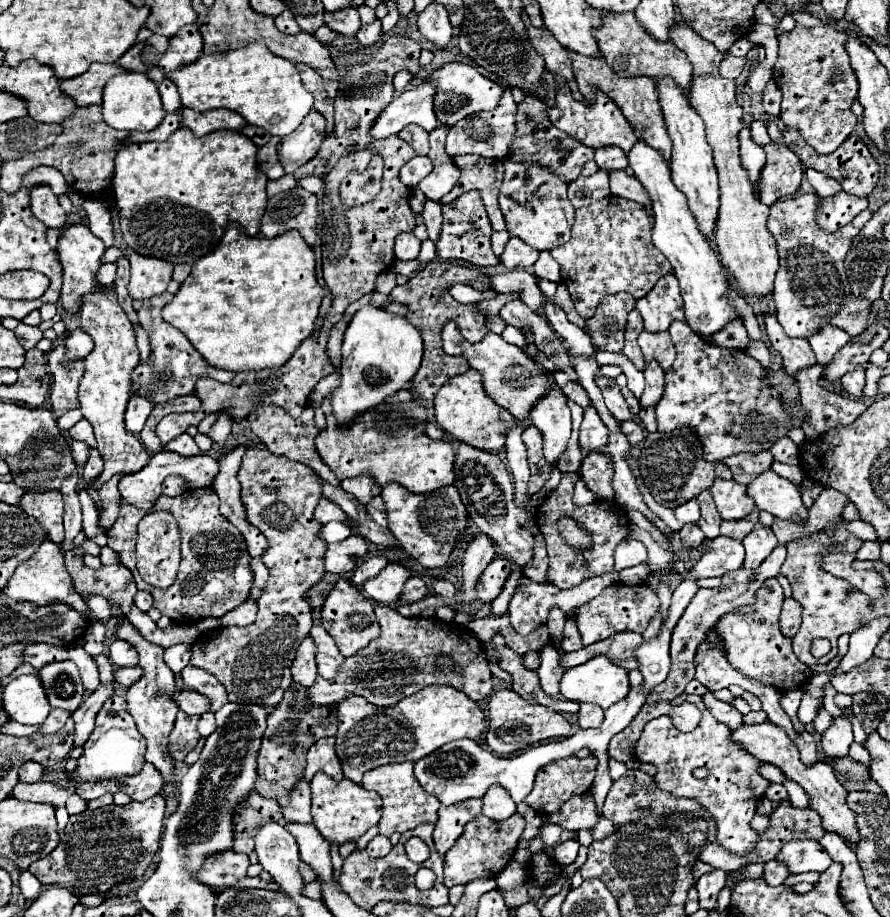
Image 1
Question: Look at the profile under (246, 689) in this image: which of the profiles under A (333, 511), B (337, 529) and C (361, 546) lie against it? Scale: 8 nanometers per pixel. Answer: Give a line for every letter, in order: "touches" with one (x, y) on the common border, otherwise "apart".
A: touches (313, 512)
B: touches (318, 535)
C: touches (324, 557)

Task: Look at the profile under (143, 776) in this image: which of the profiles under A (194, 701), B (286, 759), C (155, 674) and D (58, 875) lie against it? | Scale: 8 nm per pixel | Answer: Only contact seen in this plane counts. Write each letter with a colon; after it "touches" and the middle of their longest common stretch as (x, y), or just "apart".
A: apart
B: apart
C: touches (159, 771)
D: touches (145, 799)

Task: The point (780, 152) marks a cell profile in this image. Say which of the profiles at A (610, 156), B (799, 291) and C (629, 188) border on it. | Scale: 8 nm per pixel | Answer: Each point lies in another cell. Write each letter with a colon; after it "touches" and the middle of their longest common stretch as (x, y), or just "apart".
A: apart
B: touches (781, 198)
C: apart

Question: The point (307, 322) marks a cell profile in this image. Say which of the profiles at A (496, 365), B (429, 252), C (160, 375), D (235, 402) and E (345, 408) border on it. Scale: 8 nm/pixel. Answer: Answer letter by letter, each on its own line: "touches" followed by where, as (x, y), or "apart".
A: apart
B: apart
C: touches (189, 340)
D: touches (280, 365)
E: apart

